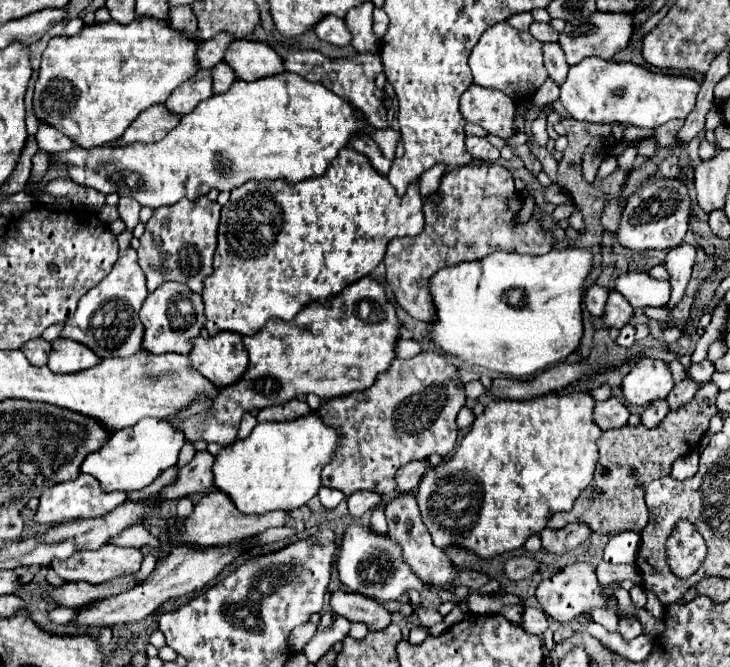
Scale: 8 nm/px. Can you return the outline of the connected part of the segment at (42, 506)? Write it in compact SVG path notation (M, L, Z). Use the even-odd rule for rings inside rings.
M79 474L75 480L69 480L67 484L55 484L47 488L39 498L39 508L33 516L33 522L37 524L59 524L75 518L103 518L111 510L115 510L119 504L127 500L125 492L103 492L99 488L99 482L95 482L93 476Z

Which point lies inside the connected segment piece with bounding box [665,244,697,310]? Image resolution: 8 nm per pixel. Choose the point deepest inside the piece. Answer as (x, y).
(679, 261)

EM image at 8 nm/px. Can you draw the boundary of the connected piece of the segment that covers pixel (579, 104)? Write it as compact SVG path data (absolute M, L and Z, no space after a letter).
M583 60L569 68L569 76L561 86L561 102L575 120L593 122L593 124L631 124L637 128L657 128L673 118L687 118L687 114L695 108L695 98L699 92L699 84L687 76L671 76L651 72L647 68L635 66L631 62L609 62L609 60Z

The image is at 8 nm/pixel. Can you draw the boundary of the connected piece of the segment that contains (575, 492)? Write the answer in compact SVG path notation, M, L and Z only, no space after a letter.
M587 392L489 402L457 452L447 462L431 468L415 494L433 544L443 550L459 546L473 552L479 560L493 560L499 554L521 548L529 536L541 534L553 514L571 510L575 498L589 486L597 464L597 440L603 432L591 420L593 406L595 400Z

